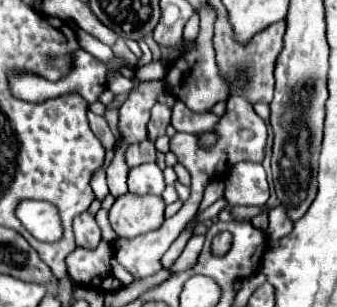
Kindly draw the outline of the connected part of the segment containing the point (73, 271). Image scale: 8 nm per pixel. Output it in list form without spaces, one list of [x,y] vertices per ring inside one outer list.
[[[100,241],[100,245],[94,251],[76,249],[66,259],[66,265],[68,275],[78,285],[92,283],[94,287],[100,287],[104,291],[114,291],[134,281],[134,277],[130,277],[130,273],[116,261],[112,245],[104,241]]]

